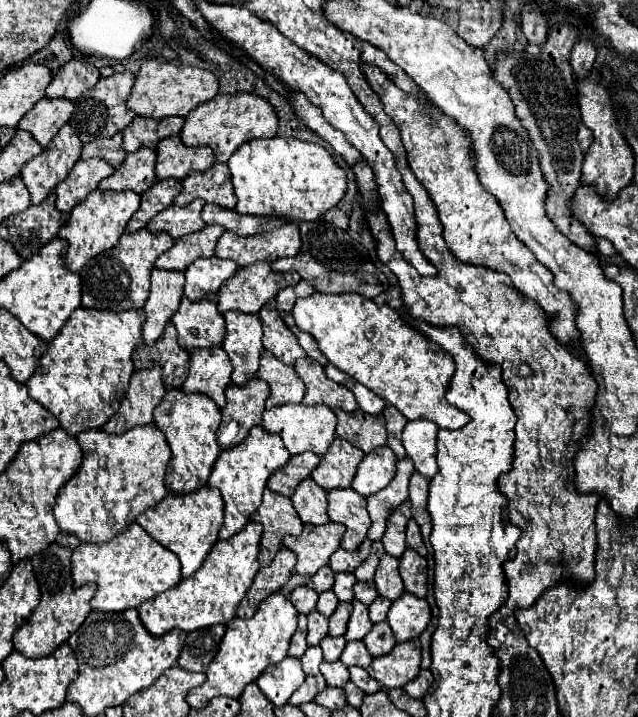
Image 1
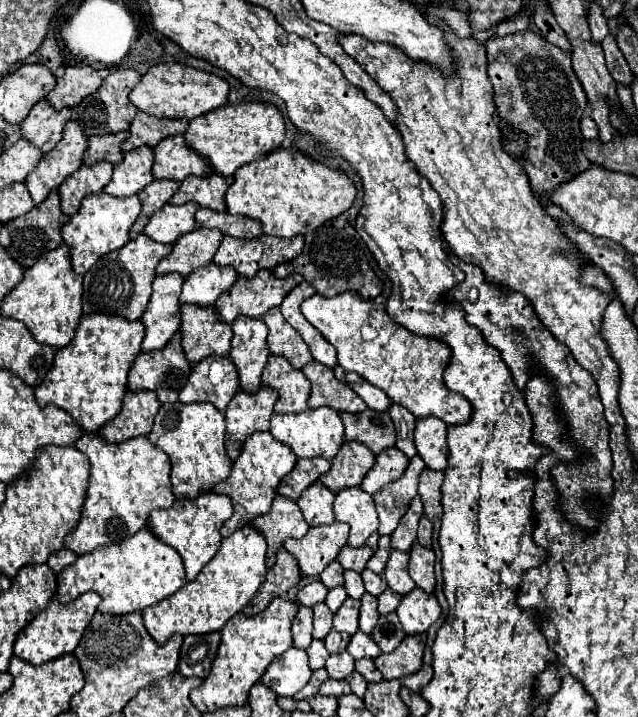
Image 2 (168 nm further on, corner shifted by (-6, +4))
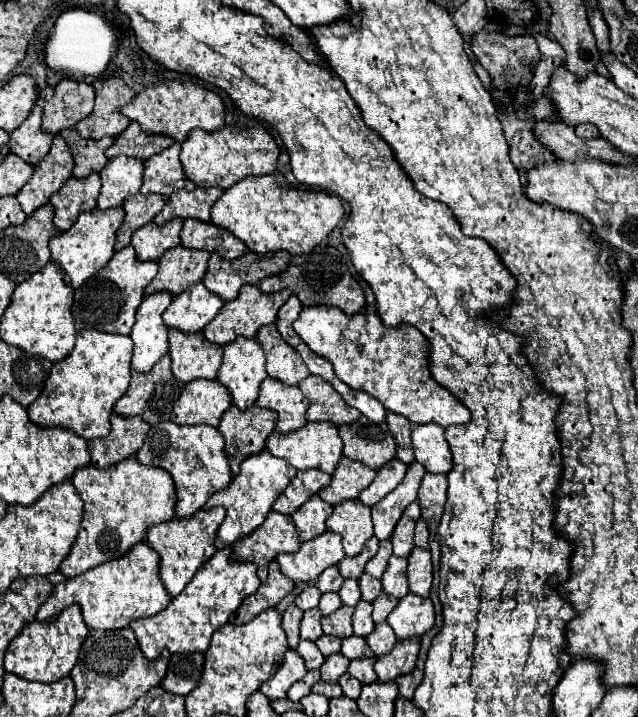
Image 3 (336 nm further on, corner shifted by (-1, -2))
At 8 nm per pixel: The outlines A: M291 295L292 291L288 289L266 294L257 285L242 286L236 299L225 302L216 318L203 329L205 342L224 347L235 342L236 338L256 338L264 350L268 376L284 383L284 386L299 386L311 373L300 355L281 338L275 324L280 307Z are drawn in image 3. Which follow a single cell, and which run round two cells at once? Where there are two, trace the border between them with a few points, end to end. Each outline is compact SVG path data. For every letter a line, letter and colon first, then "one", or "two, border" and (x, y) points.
A: two, border (274, 324), (263, 325), (257, 331), (255, 337)

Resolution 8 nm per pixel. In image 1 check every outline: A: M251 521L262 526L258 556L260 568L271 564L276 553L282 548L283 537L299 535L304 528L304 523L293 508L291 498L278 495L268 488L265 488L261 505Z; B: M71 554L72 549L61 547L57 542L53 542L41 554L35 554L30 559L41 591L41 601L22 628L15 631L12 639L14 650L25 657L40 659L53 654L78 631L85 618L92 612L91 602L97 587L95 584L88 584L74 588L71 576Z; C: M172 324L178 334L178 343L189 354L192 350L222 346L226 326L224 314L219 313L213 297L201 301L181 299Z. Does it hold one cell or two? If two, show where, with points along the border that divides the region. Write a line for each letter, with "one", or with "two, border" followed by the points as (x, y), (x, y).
A: one
B: one
C: one

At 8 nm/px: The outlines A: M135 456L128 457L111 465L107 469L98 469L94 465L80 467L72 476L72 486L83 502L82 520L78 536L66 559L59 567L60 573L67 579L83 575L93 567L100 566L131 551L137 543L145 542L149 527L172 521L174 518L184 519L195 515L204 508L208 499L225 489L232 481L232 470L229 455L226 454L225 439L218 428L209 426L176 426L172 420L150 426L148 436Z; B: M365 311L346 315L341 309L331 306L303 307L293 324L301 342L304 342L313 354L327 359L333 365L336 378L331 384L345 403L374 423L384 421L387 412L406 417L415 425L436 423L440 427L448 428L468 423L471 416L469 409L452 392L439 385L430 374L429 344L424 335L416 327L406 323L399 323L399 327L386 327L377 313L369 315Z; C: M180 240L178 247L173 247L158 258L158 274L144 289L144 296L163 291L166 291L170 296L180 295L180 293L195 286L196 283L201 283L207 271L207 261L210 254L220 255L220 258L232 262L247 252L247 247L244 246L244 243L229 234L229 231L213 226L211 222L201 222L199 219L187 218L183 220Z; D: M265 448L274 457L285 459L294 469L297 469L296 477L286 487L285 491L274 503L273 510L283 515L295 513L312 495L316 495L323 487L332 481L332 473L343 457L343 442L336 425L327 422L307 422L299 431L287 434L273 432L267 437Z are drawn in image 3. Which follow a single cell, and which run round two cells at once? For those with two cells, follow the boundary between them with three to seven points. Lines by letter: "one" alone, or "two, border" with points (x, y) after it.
A: two, border (135, 456), (145, 466), (159, 467), (171, 477), (176, 496), (176, 517)
B: two, border (336, 378), (338, 377), (352, 388), (367, 392), (387, 411)
C: two, border (179, 245), (189, 249), (205, 250), (209, 254)
D: two, border (297, 471), (319, 469), (330, 476)

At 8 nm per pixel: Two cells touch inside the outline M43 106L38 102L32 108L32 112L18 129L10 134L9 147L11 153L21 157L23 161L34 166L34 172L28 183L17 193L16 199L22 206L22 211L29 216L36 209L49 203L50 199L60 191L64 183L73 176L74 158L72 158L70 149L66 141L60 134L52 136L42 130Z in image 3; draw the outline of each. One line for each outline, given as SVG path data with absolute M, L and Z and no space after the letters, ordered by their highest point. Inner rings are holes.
M38 102L22 125L13 133L9 133L11 153L33 166L49 153L53 140L52 134L42 130L42 117L43 106Z
M60 134L53 136L49 153L34 166L28 183L17 193L22 211L29 216L49 203L64 183L73 176L74 158Z

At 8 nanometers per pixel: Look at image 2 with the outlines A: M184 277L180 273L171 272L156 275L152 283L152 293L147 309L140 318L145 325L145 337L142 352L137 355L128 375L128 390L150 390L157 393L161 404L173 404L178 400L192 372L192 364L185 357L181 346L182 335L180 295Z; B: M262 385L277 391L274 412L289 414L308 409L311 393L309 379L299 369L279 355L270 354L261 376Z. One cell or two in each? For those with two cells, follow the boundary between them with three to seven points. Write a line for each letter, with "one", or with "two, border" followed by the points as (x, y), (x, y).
A: two, border (179, 330), (161, 348), (142, 351)
B: one

